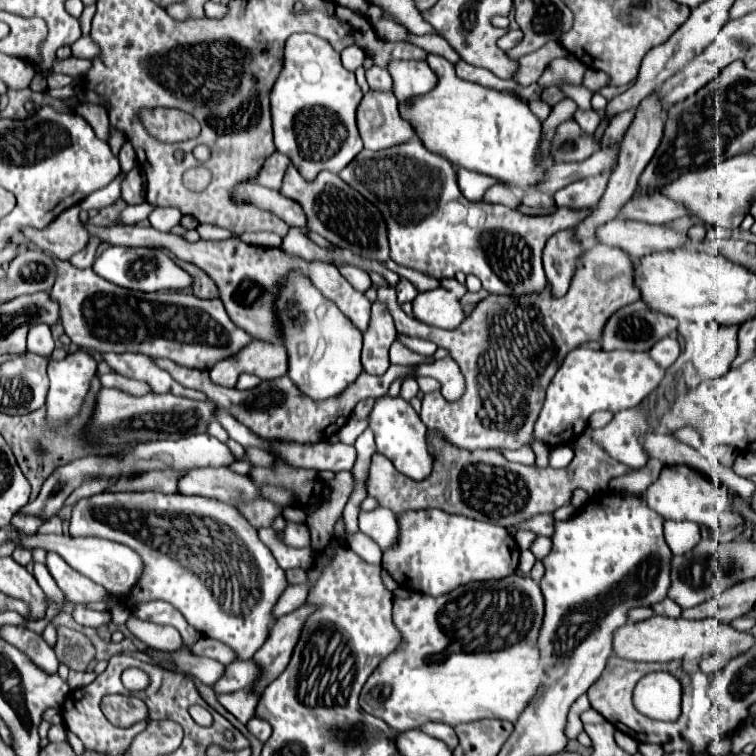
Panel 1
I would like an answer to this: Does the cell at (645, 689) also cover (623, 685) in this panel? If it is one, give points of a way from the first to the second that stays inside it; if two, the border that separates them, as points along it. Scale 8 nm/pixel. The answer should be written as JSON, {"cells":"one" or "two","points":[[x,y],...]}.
{"cells":"two","points":[[675,675],[664,671],[655,671],[645,675],[635,685],[632,698],[635,709],[649,717],[649,719],[664,722],[677,720]]}

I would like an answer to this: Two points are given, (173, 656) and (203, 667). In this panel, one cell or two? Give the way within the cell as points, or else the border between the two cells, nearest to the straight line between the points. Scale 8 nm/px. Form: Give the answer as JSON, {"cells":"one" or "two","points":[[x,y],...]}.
{"cells":"one","points":[[188,661]]}

